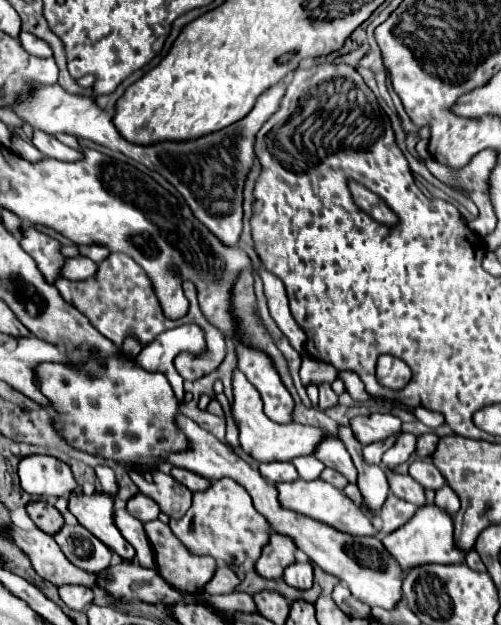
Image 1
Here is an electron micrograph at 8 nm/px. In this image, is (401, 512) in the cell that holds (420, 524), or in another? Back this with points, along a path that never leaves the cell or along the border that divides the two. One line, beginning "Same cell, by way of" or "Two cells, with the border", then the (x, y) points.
Two cells, with the border (381, 535), (393, 532), (395, 529), (405, 525), (407, 521), (410, 521), (415, 516), (418, 508)

